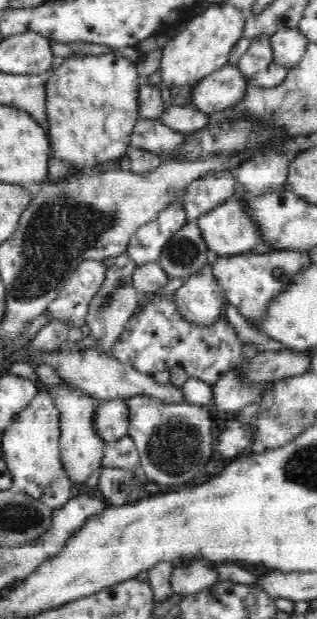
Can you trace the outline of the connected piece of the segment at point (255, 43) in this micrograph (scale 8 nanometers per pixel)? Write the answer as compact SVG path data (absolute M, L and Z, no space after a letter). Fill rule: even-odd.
M266 34L253 35L250 45L246 48L243 56L240 56L239 69L241 75L252 83L252 78L269 64L273 63L270 36Z

